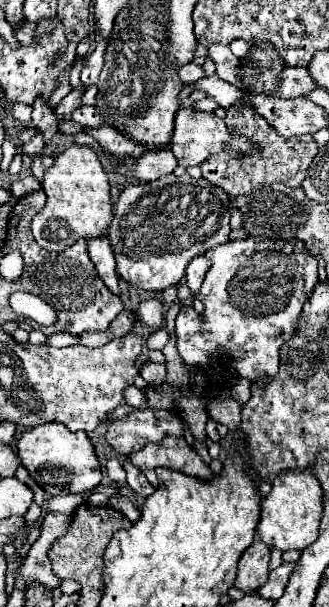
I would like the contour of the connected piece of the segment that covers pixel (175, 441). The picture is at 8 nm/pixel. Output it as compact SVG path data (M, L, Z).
M166 438L160 446L148 444L136 454L130 454L130 462L140 468L148 482L156 488L156 474L154 470L158 466L178 470L182 474L200 478L200 480L210 480L212 470L200 460L200 456L186 444L184 438Z

